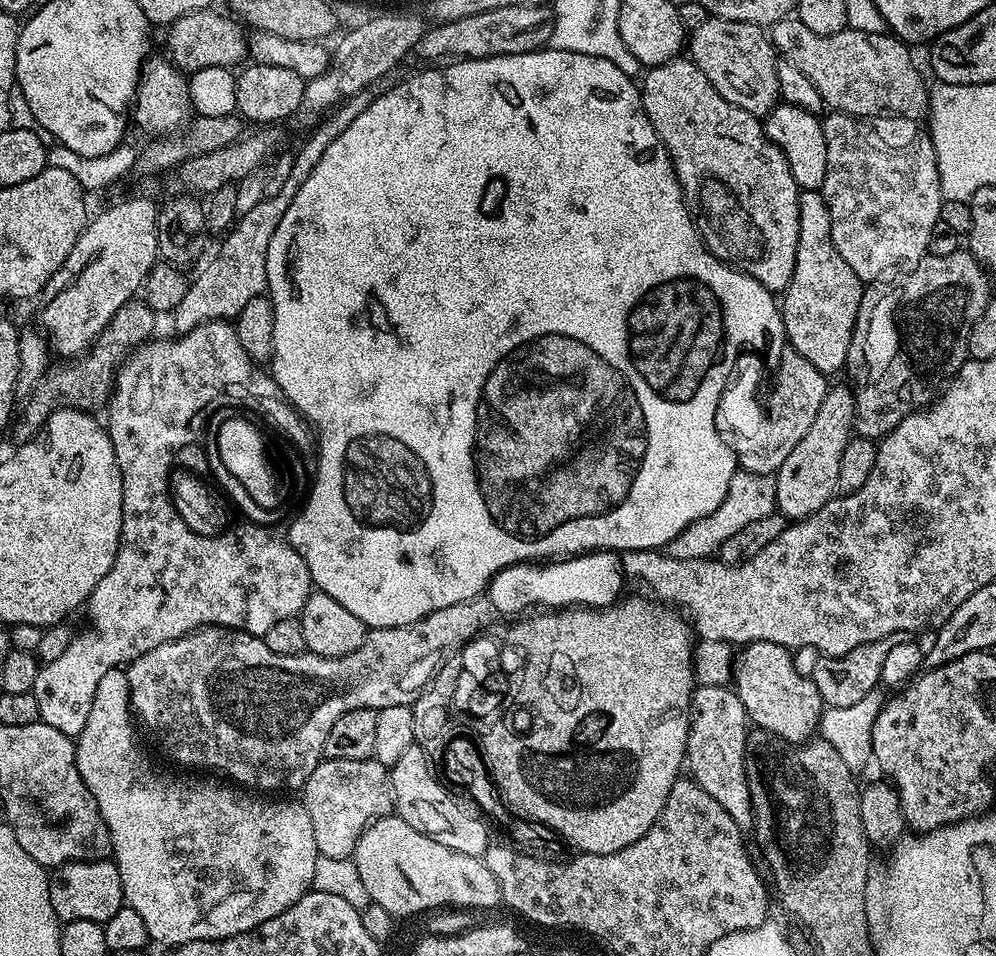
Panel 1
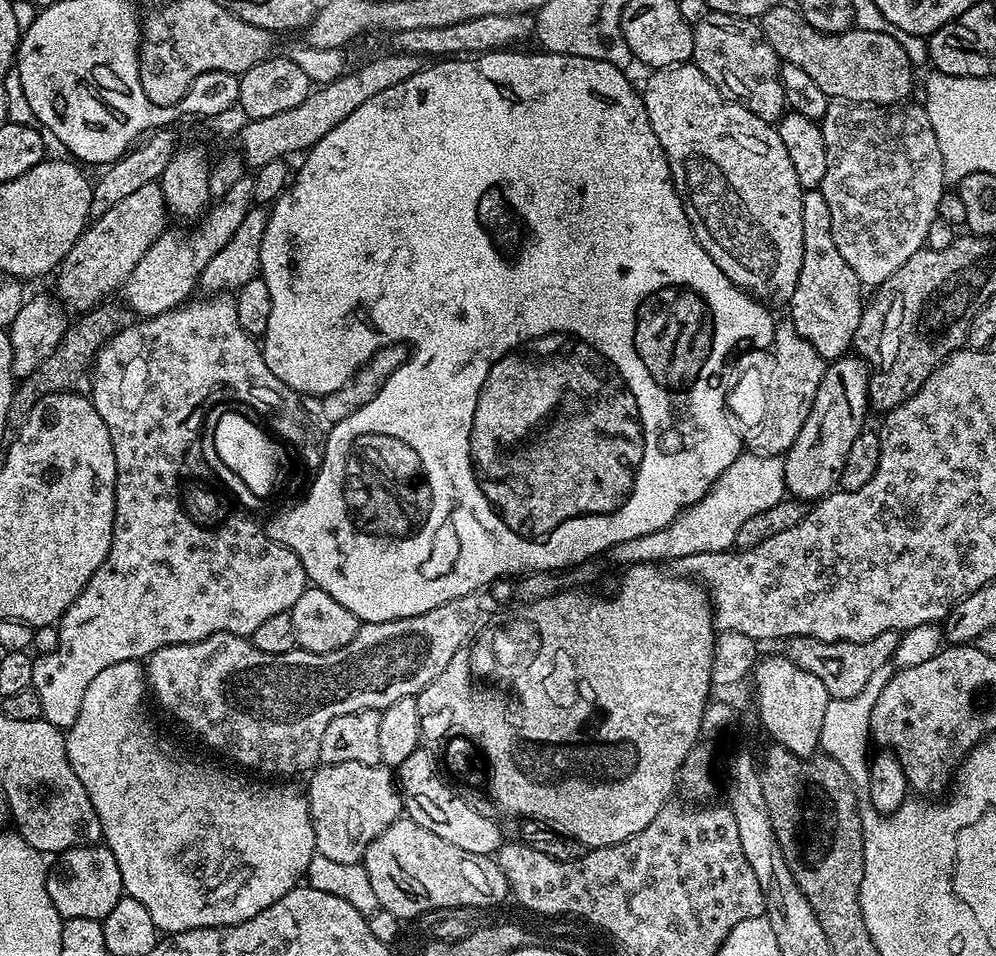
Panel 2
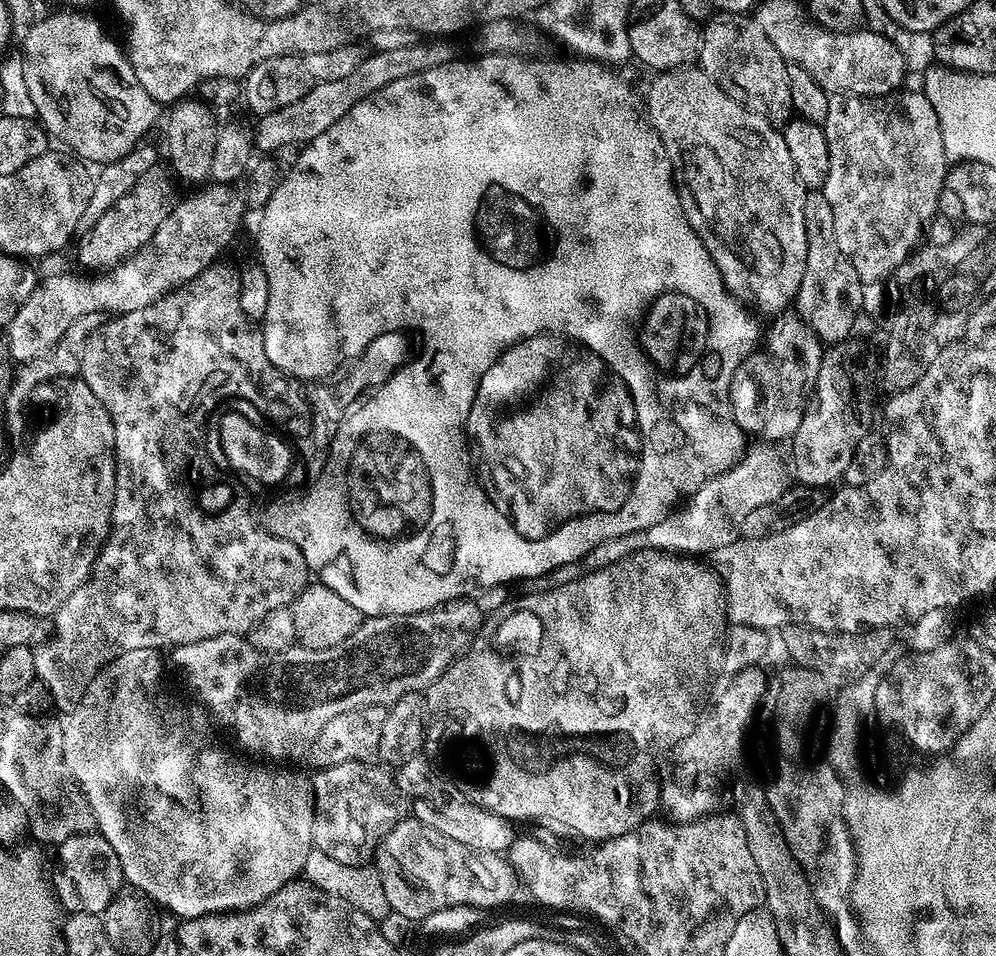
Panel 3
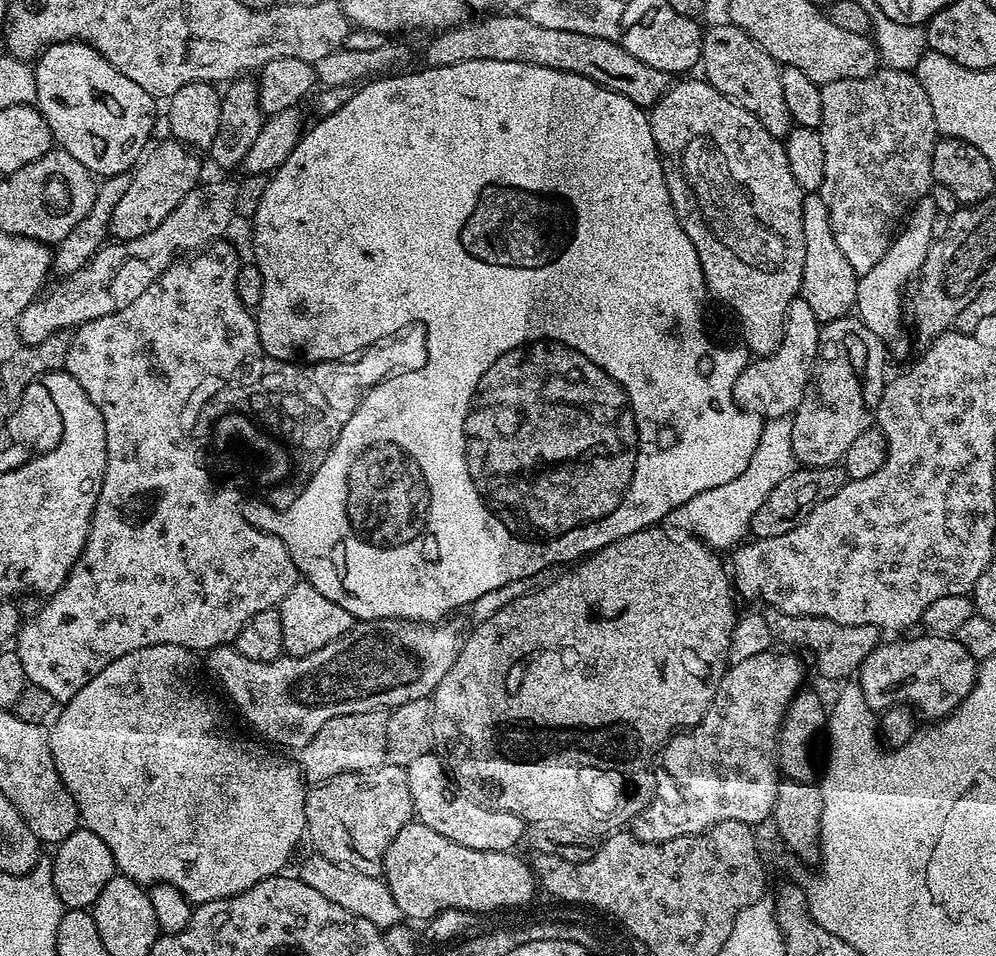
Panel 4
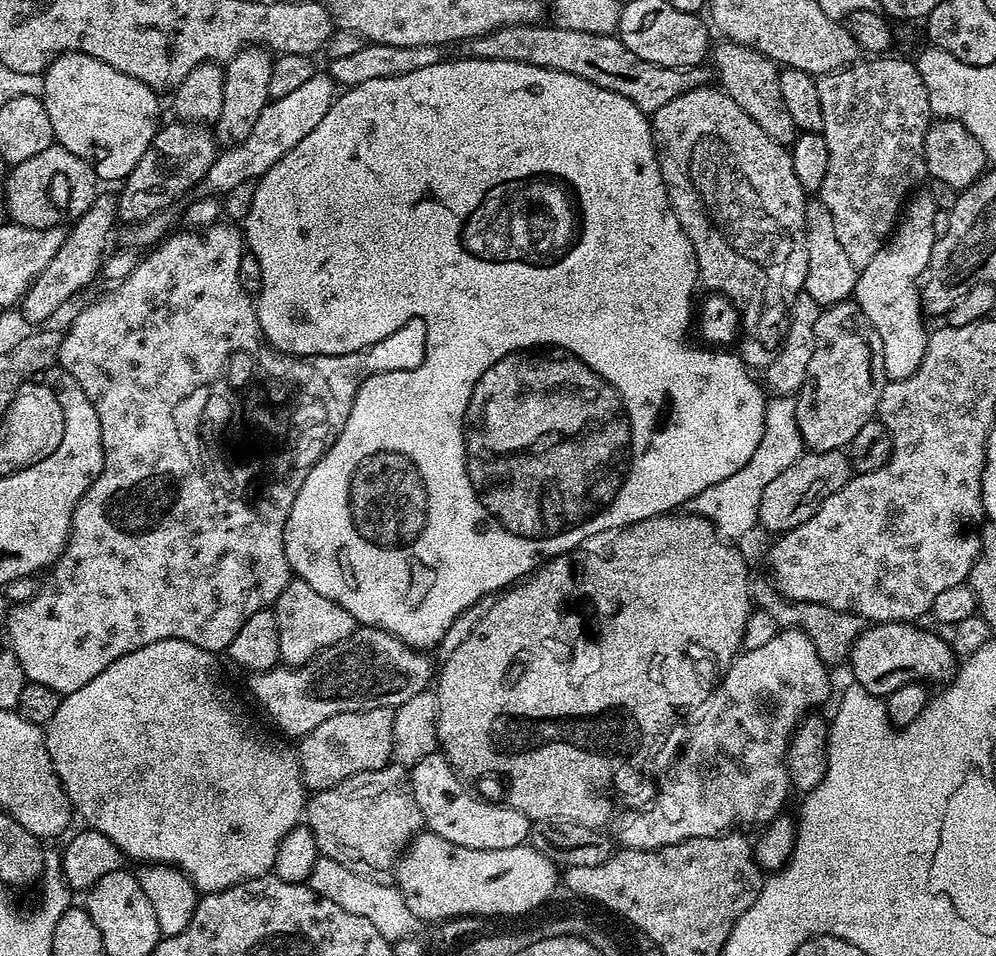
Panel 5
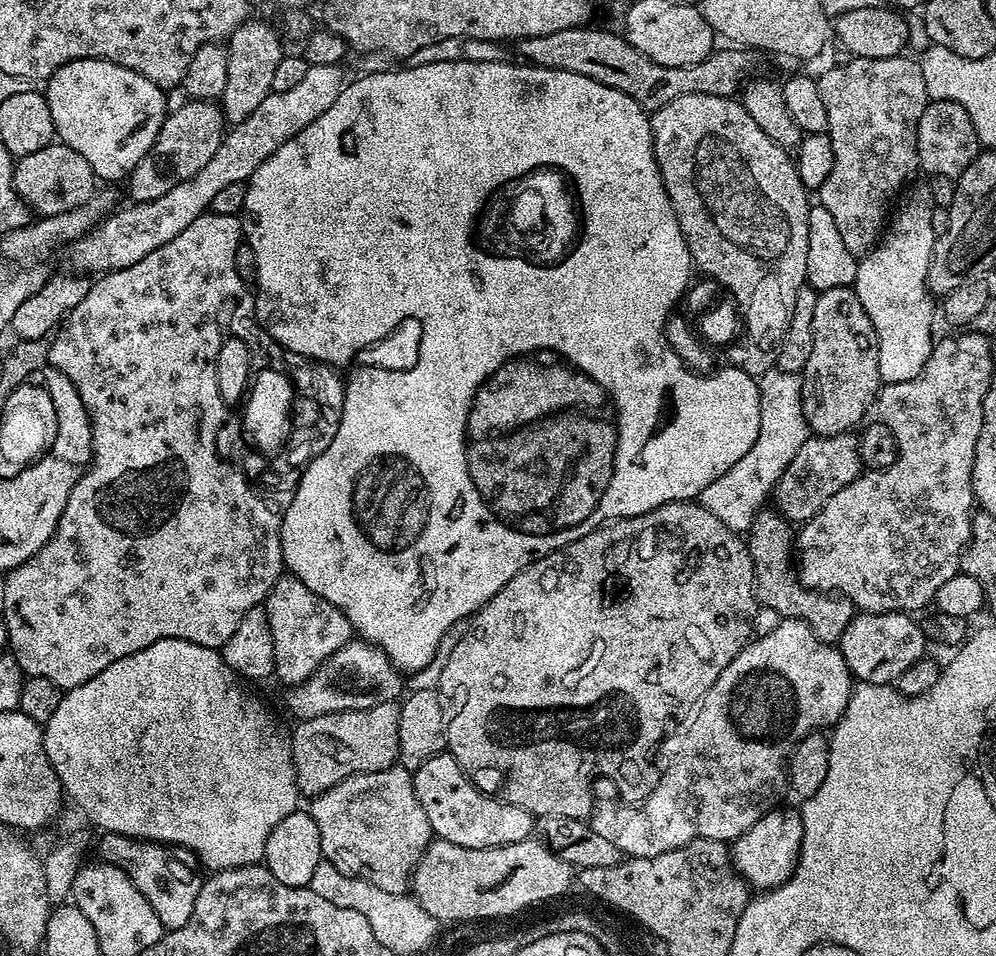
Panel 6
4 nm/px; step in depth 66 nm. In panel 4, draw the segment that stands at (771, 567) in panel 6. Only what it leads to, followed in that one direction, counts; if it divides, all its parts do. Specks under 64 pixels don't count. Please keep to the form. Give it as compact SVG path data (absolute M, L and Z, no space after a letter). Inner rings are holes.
M765 607L762 613L767 625L770 626L774 641L782 642L784 644L781 645L799 650L801 653L809 652L817 670L828 680L840 680L851 672L852 675L859 673L862 662L882 640L881 629L874 626L846 626L817 616L782 614L782 610L769 607Z

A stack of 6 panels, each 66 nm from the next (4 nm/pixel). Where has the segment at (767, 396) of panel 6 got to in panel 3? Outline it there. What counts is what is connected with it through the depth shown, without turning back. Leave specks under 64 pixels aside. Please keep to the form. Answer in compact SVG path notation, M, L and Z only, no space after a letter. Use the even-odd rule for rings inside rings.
M764 442L761 445L761 448L749 447L735 467L713 480L707 480L697 492L683 501L682 506L654 522L654 526L622 534L622 538L606 538L606 542L598 542L598 546L594 546L594 550L590 550L590 554L580 560L580 576L602 570L602 566L613 564L646 548L700 558L703 557L703 552L704 555L711 554L721 546L730 546L730 542L741 539L740 527L743 520L752 511L758 510L758 506L774 503L790 487L790 464L785 453L783 456L776 449L779 447L771 443Z

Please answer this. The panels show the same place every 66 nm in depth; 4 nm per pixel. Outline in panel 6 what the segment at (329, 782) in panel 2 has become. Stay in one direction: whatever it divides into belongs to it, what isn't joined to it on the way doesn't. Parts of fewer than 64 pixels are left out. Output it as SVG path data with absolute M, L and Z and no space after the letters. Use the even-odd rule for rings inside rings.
M393 766L381 772L363 772L348 776L330 790L311 801L310 811L318 826L318 838L322 842L323 859L329 860L342 874L350 874L386 890L386 894L405 894L412 882L418 862L434 839L434 833L422 811L422 802L414 794L412 772L407 768Z

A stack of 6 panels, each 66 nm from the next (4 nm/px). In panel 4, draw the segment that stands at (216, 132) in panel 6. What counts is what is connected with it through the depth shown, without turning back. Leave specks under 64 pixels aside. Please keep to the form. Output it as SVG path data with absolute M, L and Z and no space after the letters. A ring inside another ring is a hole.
M165 138L157 148L149 147L130 175L130 187L114 206L110 232L117 241L138 238L154 230L190 190L201 183L200 160L193 149L179 140ZM148 156L148 157L147 157Z

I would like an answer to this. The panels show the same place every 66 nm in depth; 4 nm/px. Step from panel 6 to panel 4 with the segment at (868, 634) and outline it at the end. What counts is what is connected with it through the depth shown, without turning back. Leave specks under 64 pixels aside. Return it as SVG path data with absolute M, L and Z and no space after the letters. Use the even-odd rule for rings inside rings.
M923 634L913 640L888 640L876 645L876 649L865 658L858 673L860 685L858 691L873 710L885 710L896 704L911 704L921 717L932 716L933 721L939 722L950 715L955 708L970 694L976 684L978 661L954 638Z

